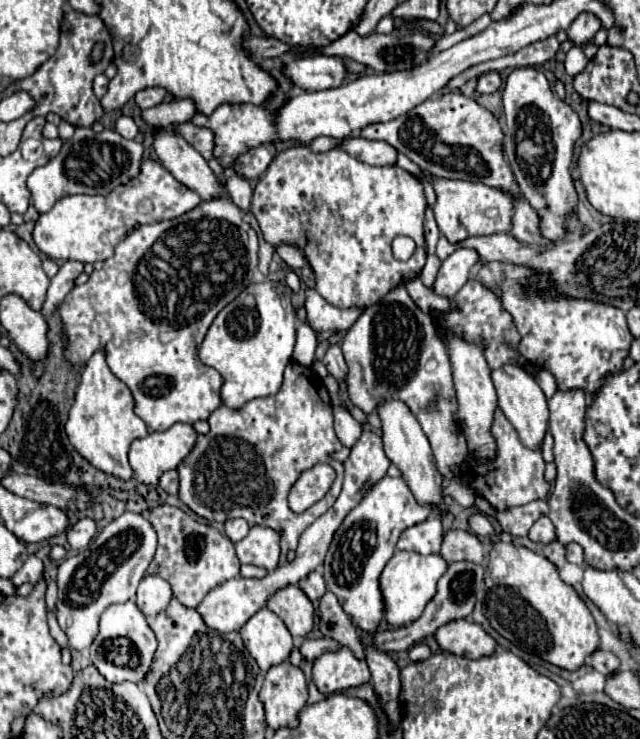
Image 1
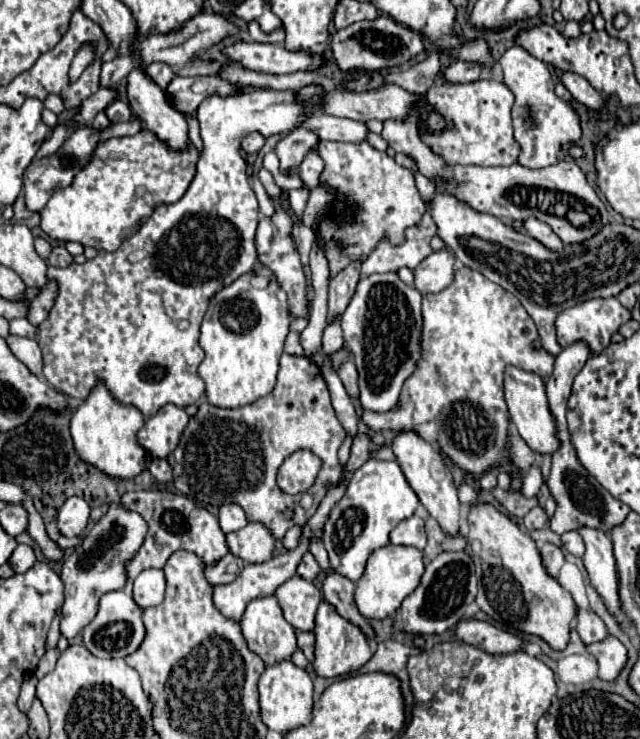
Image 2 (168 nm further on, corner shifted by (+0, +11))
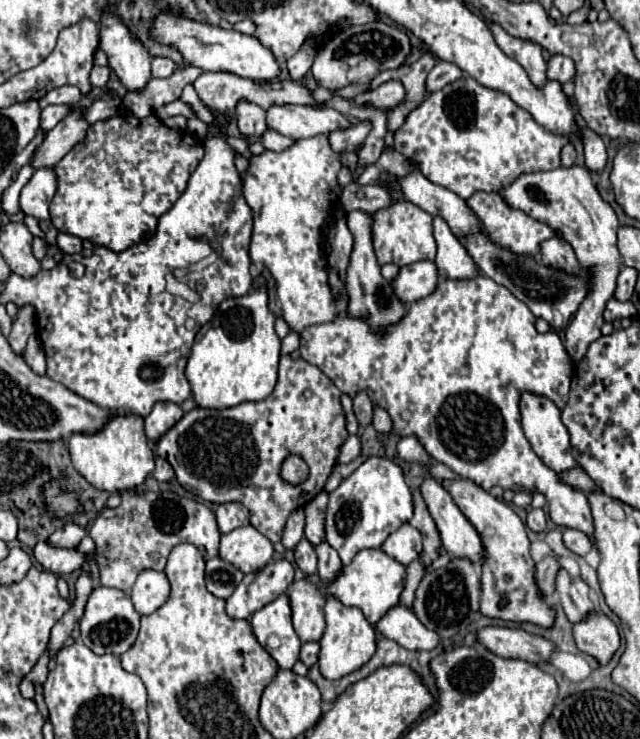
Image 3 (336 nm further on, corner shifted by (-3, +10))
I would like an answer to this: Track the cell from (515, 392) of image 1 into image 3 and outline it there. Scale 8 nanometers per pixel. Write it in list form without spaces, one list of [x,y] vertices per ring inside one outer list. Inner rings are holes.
[[[523,393],[523,397],[521,397],[521,425],[523,425],[525,437],[531,443],[533,451],[549,469],[553,469],[555,473],[563,473],[563,471],[577,467],[577,463],[571,455],[567,427],[563,425],[561,411],[557,409],[557,405],[553,401],[533,395],[533,393]]]

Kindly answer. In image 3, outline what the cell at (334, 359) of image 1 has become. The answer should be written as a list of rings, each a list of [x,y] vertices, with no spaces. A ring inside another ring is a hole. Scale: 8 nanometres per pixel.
[[[357,393],[353,397],[353,413],[355,413],[359,425],[363,425],[363,427],[371,425],[371,419],[373,419],[373,403],[369,401],[369,397],[365,393]]]

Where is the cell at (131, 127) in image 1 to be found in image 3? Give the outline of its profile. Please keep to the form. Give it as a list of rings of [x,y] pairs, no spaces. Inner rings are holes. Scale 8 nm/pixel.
[[[97,99],[93,101],[85,111],[83,111],[83,117],[87,123],[95,123],[95,121],[103,121],[107,117],[111,117],[111,113],[119,113],[119,105],[121,101],[119,99]]]

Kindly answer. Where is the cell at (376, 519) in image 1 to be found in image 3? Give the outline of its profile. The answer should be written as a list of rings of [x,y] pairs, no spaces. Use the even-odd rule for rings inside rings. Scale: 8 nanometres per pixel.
[[[369,457],[329,495],[325,511],[325,541],[337,549],[343,565],[347,565],[347,561],[351,561],[351,557],[355,557],[357,551],[381,547],[383,541],[411,517],[413,517],[413,497],[409,485],[405,483],[401,467],[397,467],[393,461],[385,457]]]

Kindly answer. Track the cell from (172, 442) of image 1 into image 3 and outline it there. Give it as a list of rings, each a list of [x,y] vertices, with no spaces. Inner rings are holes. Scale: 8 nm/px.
[[[157,403],[153,411],[145,417],[145,433],[151,443],[155,443],[171,425],[183,417],[183,411],[177,403]]]

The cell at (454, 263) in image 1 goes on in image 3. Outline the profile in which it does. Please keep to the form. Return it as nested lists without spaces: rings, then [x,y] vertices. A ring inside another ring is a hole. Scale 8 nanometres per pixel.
[[[419,261],[399,269],[399,275],[391,281],[393,293],[401,303],[413,303],[417,299],[427,297],[431,289],[435,289],[439,277],[433,261]]]

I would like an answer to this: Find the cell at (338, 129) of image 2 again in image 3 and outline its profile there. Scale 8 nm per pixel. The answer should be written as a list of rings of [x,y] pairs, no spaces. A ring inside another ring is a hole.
[[[271,105],[267,109],[267,127],[275,129],[281,135],[287,135],[291,139],[303,139],[313,135],[327,135],[331,129],[343,129],[343,125],[351,125],[339,111],[335,109],[313,109],[307,105]]]

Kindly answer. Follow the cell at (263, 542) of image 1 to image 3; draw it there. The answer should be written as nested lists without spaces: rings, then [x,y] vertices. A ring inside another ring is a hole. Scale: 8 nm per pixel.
[[[251,525],[239,527],[221,535],[219,557],[235,565],[241,573],[255,573],[271,561],[273,543]]]

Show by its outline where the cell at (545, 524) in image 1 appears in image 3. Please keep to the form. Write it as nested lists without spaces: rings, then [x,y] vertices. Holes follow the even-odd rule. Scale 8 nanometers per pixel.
[[[531,509],[527,513],[527,527],[533,531],[533,533],[543,533],[545,527],[547,527],[547,517],[543,513],[543,509]]]

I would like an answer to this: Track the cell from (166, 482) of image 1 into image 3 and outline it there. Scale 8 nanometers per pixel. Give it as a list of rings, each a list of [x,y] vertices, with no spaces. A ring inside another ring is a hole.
[[[157,457],[157,465],[155,465],[155,471],[153,471],[153,477],[157,481],[171,481],[175,477],[175,473],[173,473],[173,467],[163,457]]]

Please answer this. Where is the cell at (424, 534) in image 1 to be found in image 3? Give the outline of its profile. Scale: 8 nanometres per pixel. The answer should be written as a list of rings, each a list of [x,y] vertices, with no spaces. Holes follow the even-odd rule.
[[[403,523],[395,533],[391,533],[385,539],[381,549],[389,557],[393,557],[397,563],[407,567],[423,551],[423,547],[421,547],[421,533],[417,529],[413,529],[409,523]]]

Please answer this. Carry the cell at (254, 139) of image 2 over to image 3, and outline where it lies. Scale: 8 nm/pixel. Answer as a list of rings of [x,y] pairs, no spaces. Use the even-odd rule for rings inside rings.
[[[241,99],[235,107],[235,119],[241,135],[245,137],[261,137],[267,131],[265,123],[265,109],[259,105]]]

